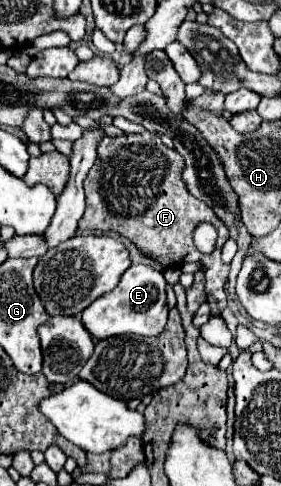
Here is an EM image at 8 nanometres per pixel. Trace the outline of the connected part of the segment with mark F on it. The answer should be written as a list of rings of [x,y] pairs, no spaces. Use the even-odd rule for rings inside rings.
[[[151,132],[125,134],[125,136],[117,136],[117,138],[105,136],[99,142],[97,154],[99,154],[97,162],[85,178],[87,208],[85,208],[85,214],[79,222],[79,230],[113,230],[121,236],[127,236],[129,240],[133,240],[137,244],[139,250],[149,254],[163,268],[169,268],[171,264],[185,264],[185,262],[203,260],[203,264],[207,266],[205,276],[203,276],[205,278],[205,296],[213,298],[219,312],[223,312],[227,306],[225,284],[227,284],[227,276],[229,276],[229,264],[221,262],[221,246],[225,244],[229,230],[223,226],[223,222],[217,218],[217,214],[213,214],[213,210],[209,206],[205,206],[199,198],[189,194],[185,180],[181,178],[181,166],[185,166],[185,160],[181,158],[181,154],[177,154],[177,150],[173,150],[173,148],[167,148],[159,140],[159,136],[151,134]],[[197,222],[211,222],[219,232],[217,246],[215,246],[211,256],[203,256],[191,240],[191,234],[193,234],[193,228],[197,226]]]

